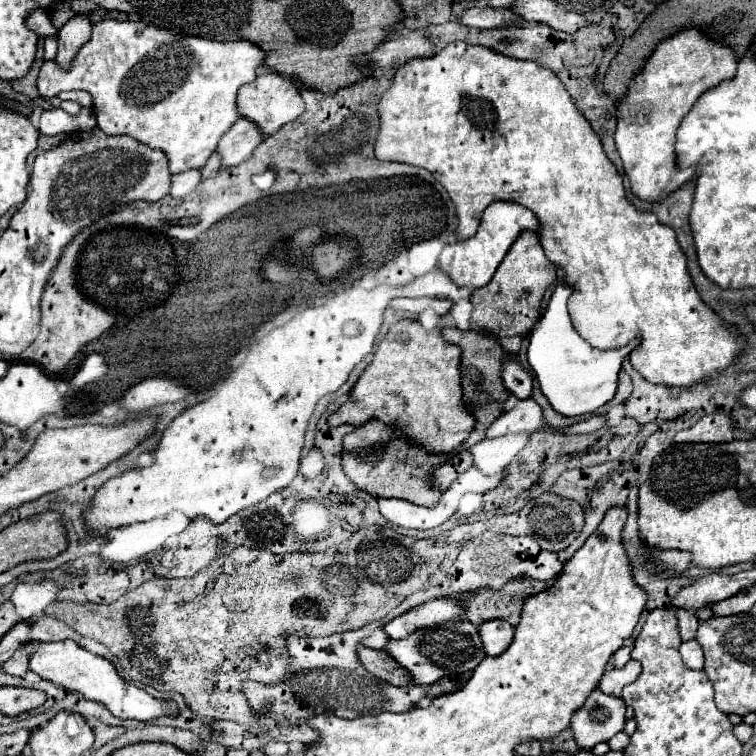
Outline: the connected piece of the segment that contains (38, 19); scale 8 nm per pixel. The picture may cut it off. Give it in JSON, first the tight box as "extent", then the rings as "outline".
{"extent":[27,11,57,37],"outline":[[[31,11],[31,15],[27,15],[27,27],[31,27],[37,35],[47,37],[47,35],[57,35],[57,29],[51,25],[51,19],[47,13],[43,11]]]}

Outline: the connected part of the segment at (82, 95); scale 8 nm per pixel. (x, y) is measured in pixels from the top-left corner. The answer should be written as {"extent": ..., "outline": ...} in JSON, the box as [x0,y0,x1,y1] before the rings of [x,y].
{"extent":[59,91,91,107],"outline":[[[63,91],[59,93],[59,99],[71,99],[77,101],[81,107],[91,107],[91,95],[87,91]]]}

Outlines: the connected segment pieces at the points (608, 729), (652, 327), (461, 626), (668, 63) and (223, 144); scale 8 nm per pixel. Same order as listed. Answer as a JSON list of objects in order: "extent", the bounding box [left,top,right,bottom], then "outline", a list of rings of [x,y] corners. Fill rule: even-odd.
[{"extent":[571,689,625,749],"outline":[[[595,689],[583,707],[571,717],[571,729],[579,747],[591,749],[597,743],[609,741],[623,731],[625,725],[625,701],[621,697],[609,697]]]},{"extent":[375,41,747,389],"outline":[[[455,41],[455,43],[449,43],[443,51],[439,51],[433,57],[411,59],[403,67],[399,67],[395,73],[393,85],[389,87],[387,93],[381,95],[377,111],[379,111],[379,119],[381,119],[381,129],[379,129],[379,137],[375,143],[377,159],[419,165],[419,167],[431,171],[435,175],[435,179],[439,179],[439,183],[443,183],[443,187],[447,189],[447,193],[455,205],[455,211],[457,211],[457,221],[459,221],[457,229],[455,229],[457,241],[463,241],[463,239],[475,235],[485,207],[491,205],[493,201],[511,201],[511,203],[517,203],[517,205],[535,213],[535,217],[539,219],[537,235],[541,239],[545,255],[553,263],[563,267],[565,285],[569,285],[573,289],[571,299],[567,301],[573,327],[587,343],[591,343],[591,347],[599,347],[599,349],[623,347],[631,339],[639,337],[641,343],[629,355],[629,361],[635,367],[635,371],[639,371],[641,377],[647,379],[649,383],[659,383],[659,385],[667,385],[667,387],[681,387],[681,389],[705,383],[713,375],[723,375],[731,365],[735,365],[743,357],[747,337],[735,325],[725,325],[725,321],[709,305],[705,305],[701,301],[701,297],[699,297],[689,273],[687,273],[685,255],[675,241],[675,231],[671,227],[661,225],[655,215],[639,213],[627,201],[621,175],[617,173],[613,163],[605,157],[603,145],[601,145],[597,133],[593,131],[589,121],[575,109],[575,103],[571,101],[569,93],[565,91],[565,87],[561,85],[561,81],[557,79],[557,75],[553,71],[549,71],[547,67],[541,67],[533,61],[519,61],[519,59],[495,53],[495,51],[481,47],[481,45],[469,45],[463,41]]]},{"extent":[385,621,487,685],"outline":[[[455,621],[419,629],[409,639],[391,641],[385,647],[385,651],[413,675],[413,683],[417,685],[431,685],[445,675],[469,673],[487,657],[487,653],[483,651],[483,643],[479,639],[479,631],[469,621]]]},{"extent":[615,29,737,203],"outline":[[[697,29],[681,31],[657,45],[643,71],[631,81],[627,97],[617,107],[615,145],[623,159],[633,195],[645,203],[661,203],[693,177],[695,171],[691,169],[675,169],[673,143],[677,127],[695,101],[721,81],[733,79],[735,69],[737,61],[733,51],[707,39]]]},{"extent":[217,117,263,167],"outline":[[[241,117],[219,141],[217,153],[221,155],[223,167],[247,161],[259,147],[259,143],[263,143],[263,133],[255,125],[255,121]]]}]

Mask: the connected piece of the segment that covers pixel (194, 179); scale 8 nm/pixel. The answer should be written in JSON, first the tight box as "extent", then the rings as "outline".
{"extent":[171,169,201,195],"outline":[[[201,169],[195,171],[185,171],[179,175],[173,175],[173,185],[171,185],[171,195],[187,195],[187,189],[193,189],[201,183]]]}

